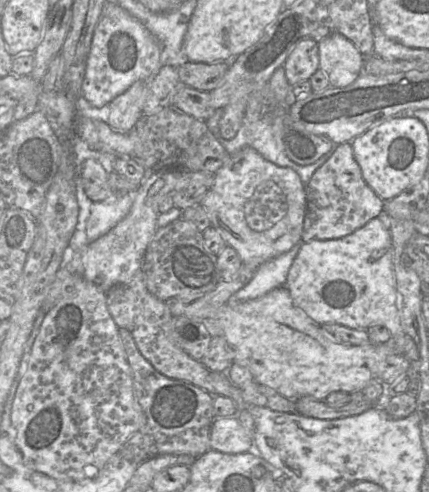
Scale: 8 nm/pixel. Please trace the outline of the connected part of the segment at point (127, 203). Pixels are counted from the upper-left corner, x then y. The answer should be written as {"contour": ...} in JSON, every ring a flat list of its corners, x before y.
{"contour":[[115,193,101,202,91,202,89,218,85,224,86,243,91,243,108,233,130,211,133,194]]}

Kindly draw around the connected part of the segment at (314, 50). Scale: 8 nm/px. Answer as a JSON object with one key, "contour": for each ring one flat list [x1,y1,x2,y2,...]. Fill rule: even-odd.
{"contour":[[311,38,298,41,284,63,285,76,290,86,309,80,318,69,318,43]]}

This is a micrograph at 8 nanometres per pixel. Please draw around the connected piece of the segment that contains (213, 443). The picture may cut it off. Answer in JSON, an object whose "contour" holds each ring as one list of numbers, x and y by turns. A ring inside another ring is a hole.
{"contour":[[237,416,215,418,211,426,210,449,236,454,248,452,254,446]]}

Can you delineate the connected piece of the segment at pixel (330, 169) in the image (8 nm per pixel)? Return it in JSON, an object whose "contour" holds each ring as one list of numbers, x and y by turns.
{"contour":[[351,142,334,145,331,156,312,175,305,193,306,214,302,242,342,238,378,217,384,210,385,201,363,179]]}

